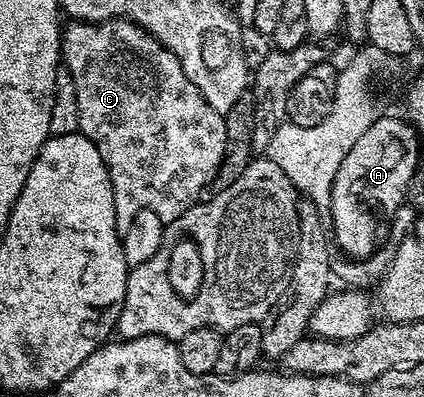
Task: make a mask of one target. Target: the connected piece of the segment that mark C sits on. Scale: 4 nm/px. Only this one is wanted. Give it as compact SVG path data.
M130 20L100 22L69 22L61 33L61 58L77 89L77 126L99 150L109 171L117 230L127 231L139 210L153 210L164 222L178 220L199 198L199 190L216 176L225 157L225 118L211 110L204 98L197 98L195 89L185 82L179 66L169 66L169 58L145 58L153 54L141 52L137 46L119 46L119 28L129 28Z

